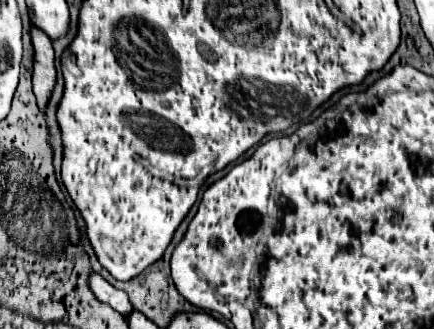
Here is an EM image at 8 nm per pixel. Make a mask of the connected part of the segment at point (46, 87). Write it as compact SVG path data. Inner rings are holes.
M31 28L33 48L35 48L35 68L33 68L33 92L37 96L37 104L41 110L47 108L47 102L53 94L57 84L57 70L55 70L55 54L49 42L49 36L39 28Z

